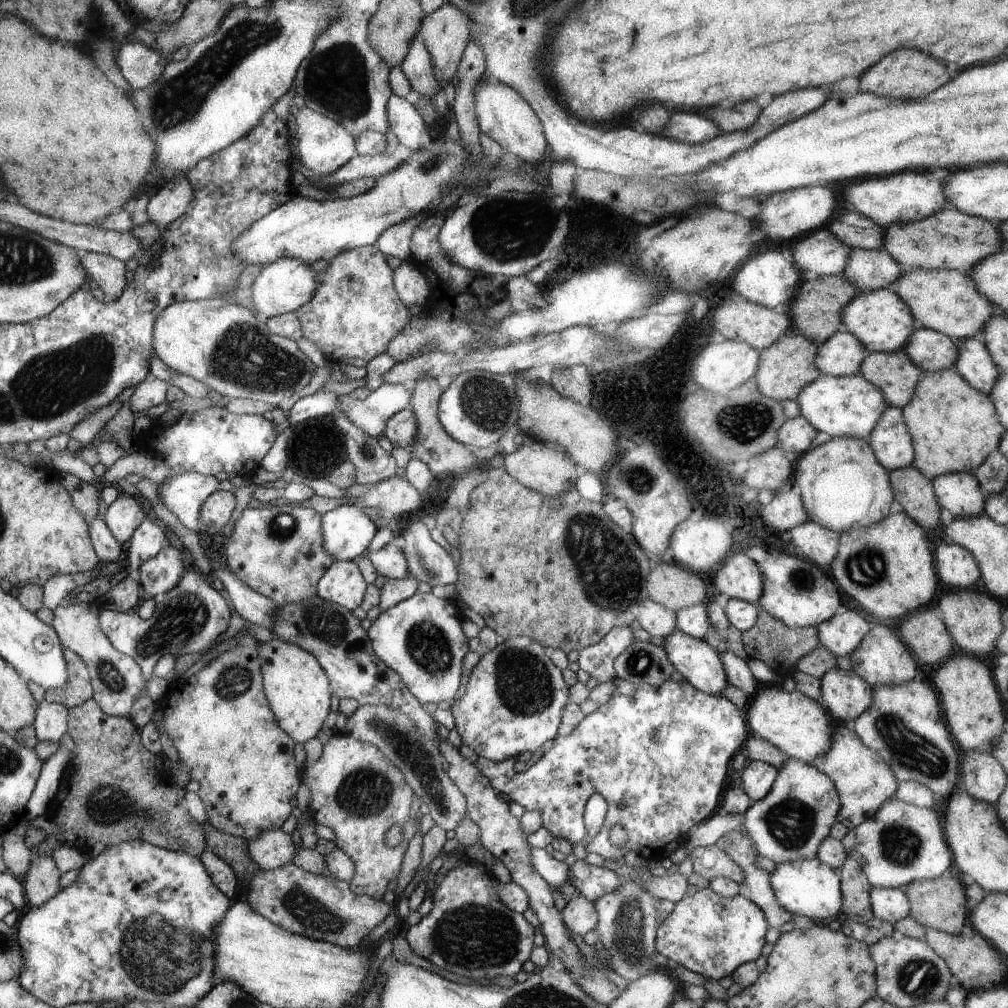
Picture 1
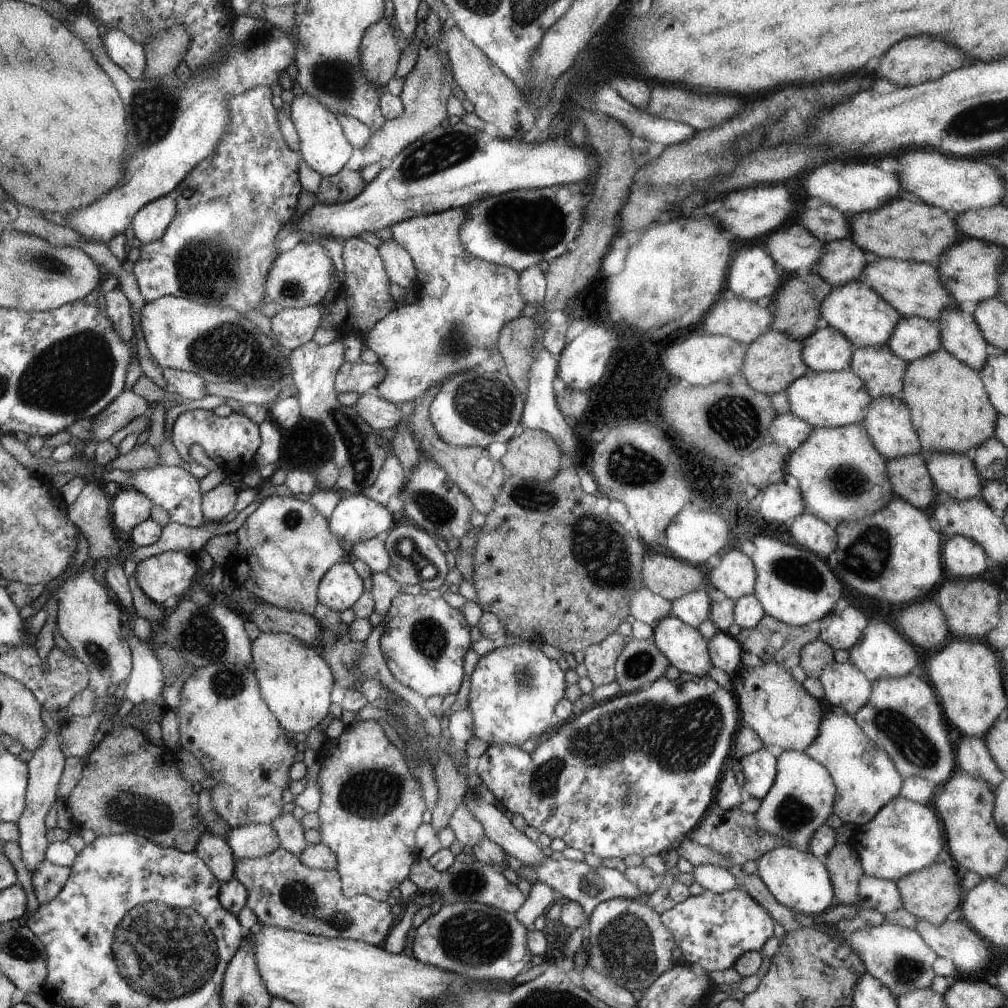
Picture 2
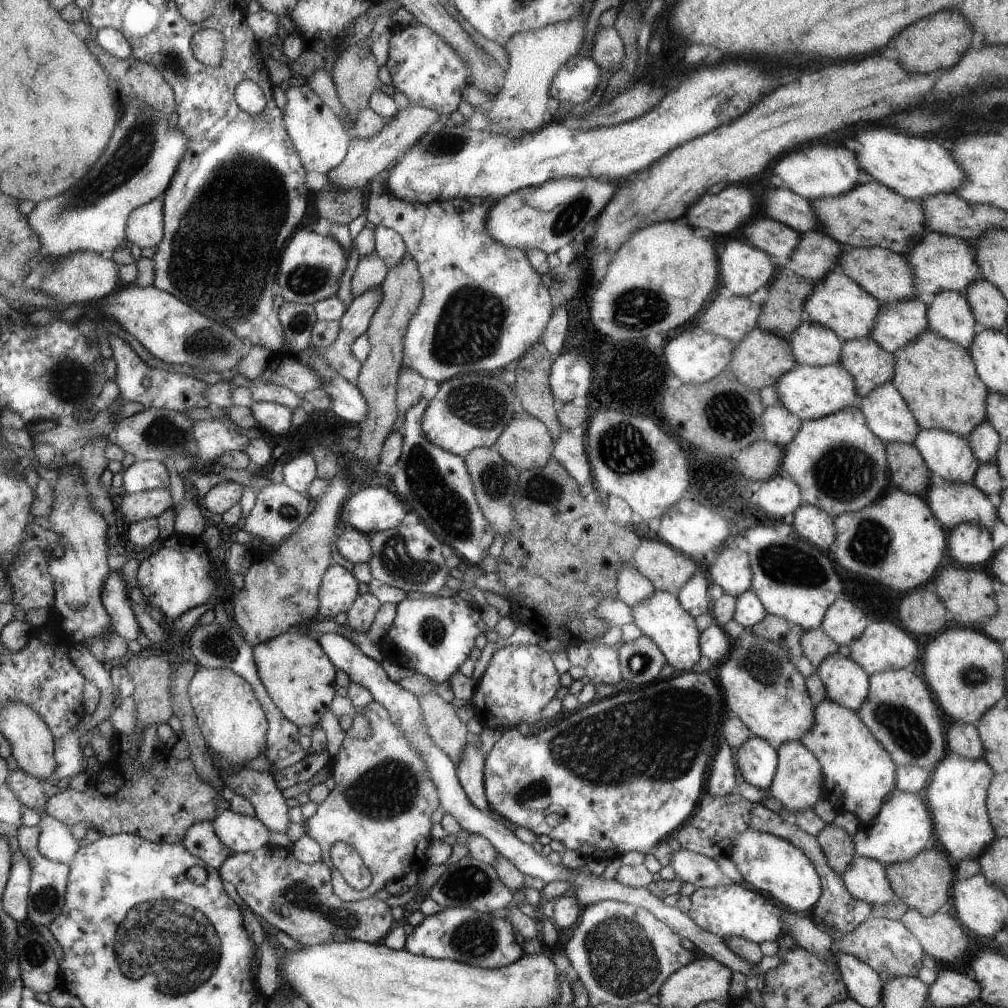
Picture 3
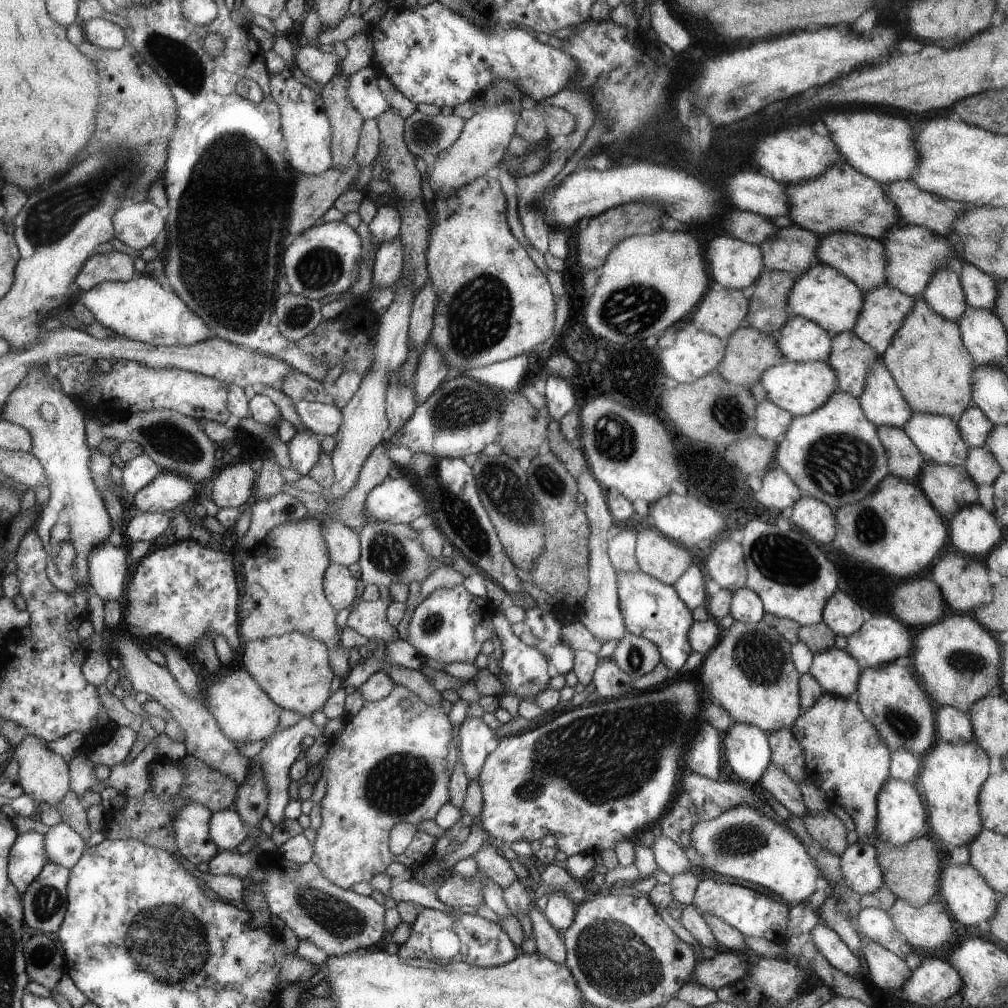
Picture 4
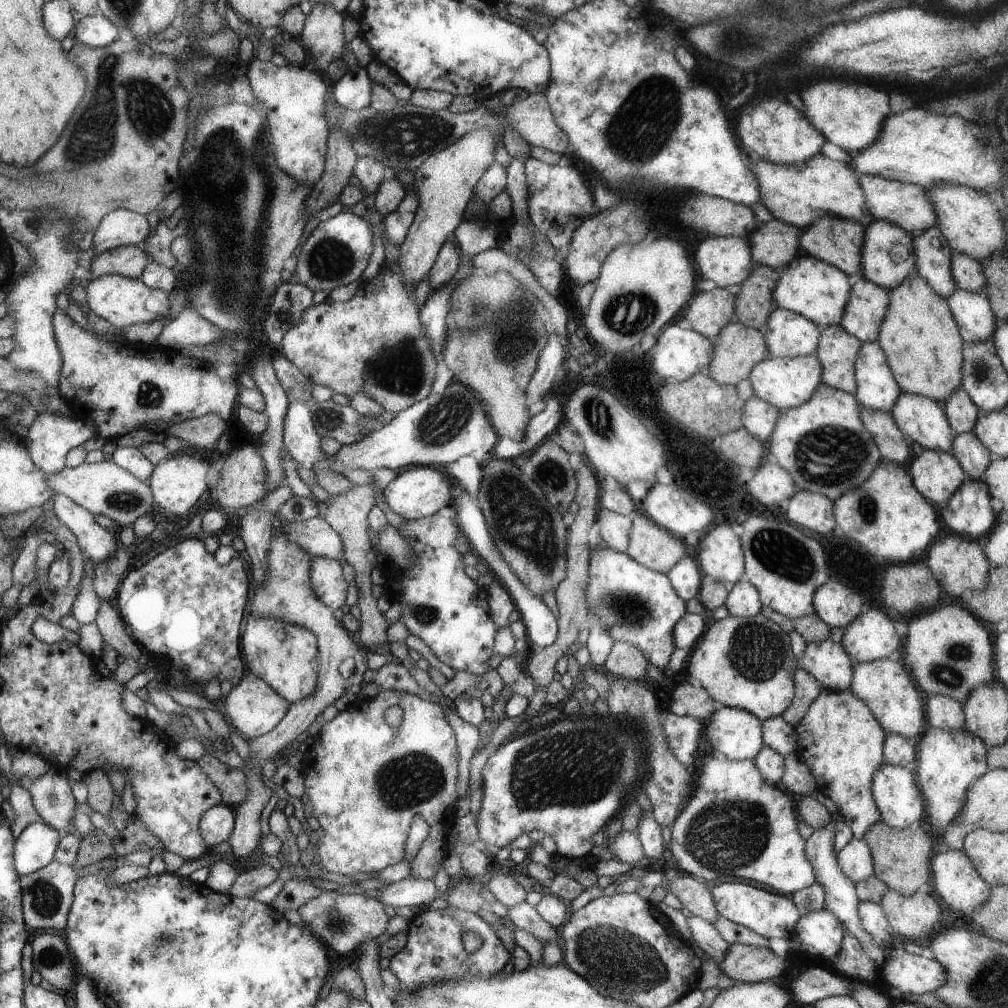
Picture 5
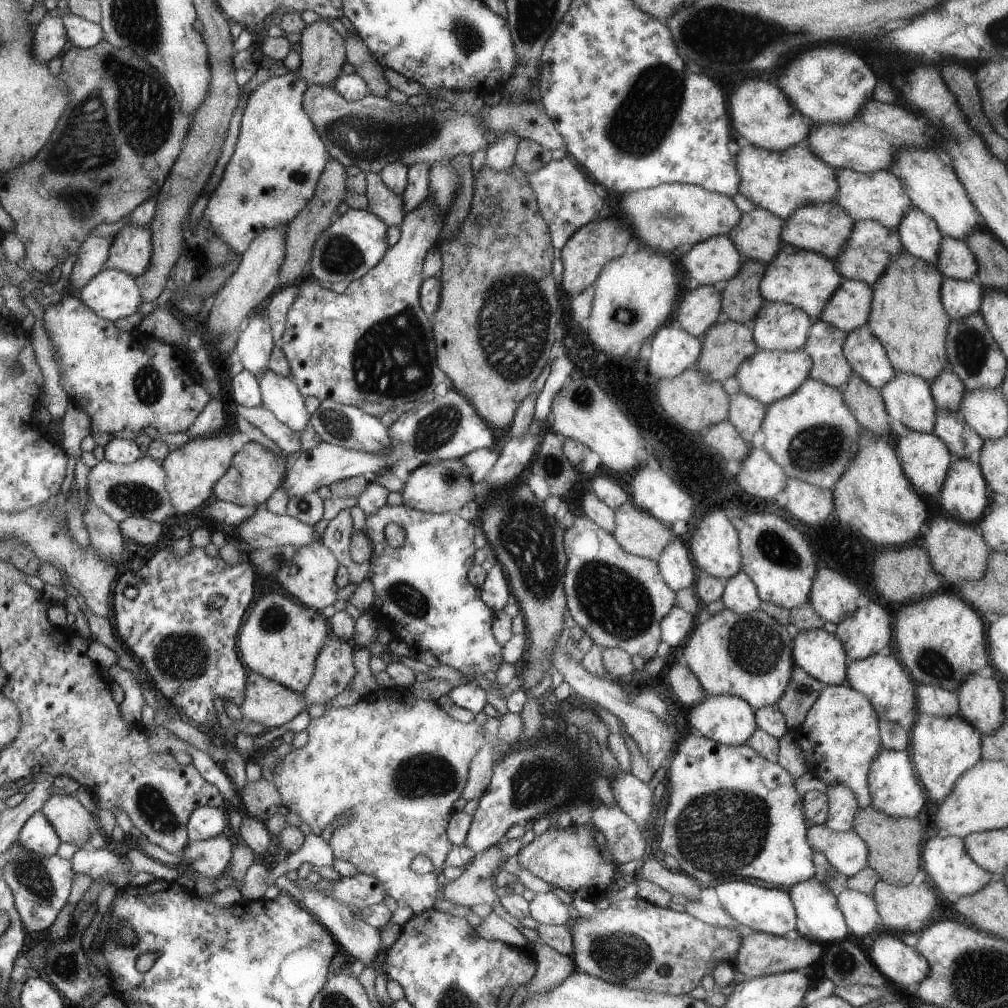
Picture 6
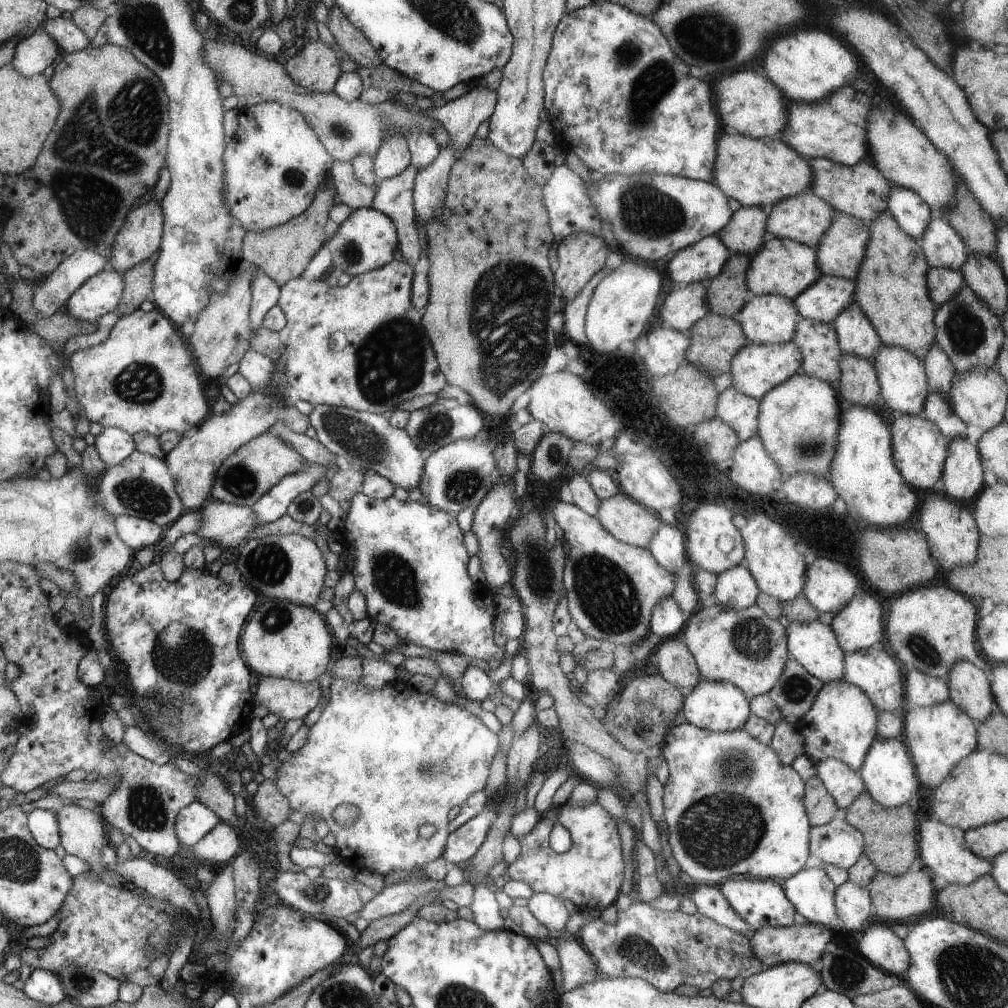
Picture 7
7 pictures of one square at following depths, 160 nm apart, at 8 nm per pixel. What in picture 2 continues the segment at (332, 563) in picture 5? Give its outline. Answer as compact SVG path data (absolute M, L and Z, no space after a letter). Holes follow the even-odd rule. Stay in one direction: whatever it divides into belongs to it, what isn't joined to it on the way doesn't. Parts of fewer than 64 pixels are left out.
M346 558L326 572L317 589L317 601L329 610L342 613L352 608L364 593L362 578L352 566L351 559Z

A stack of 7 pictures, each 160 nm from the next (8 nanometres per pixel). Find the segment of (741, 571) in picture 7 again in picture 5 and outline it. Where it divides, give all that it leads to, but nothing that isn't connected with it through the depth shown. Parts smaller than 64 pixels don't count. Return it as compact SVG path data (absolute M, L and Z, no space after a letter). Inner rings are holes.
M742 579L730 587L724 606L732 616L753 617L761 614L763 604L758 590Z

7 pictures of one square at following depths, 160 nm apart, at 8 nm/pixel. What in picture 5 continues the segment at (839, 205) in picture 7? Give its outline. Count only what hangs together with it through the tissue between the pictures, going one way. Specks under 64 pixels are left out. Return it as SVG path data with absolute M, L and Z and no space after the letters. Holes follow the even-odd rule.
M860 173L857 174L857 177L873 220L891 222L911 234L921 233L936 224L932 203L927 199L927 194L921 186Z

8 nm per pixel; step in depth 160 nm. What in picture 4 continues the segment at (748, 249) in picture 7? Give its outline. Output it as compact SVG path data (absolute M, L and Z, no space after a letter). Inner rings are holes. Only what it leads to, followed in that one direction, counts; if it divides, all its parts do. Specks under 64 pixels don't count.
M796 224L778 228L774 236L759 244L765 269L799 277L816 262L815 250L819 240L813 232Z

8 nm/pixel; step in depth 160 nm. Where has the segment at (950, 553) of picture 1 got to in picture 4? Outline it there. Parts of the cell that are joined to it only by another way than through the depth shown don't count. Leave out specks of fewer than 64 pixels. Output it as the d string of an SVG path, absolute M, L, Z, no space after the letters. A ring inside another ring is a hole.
M980 503L966 505L958 509L954 516L948 520L948 530L950 532L950 542L956 546L958 552L974 558L985 558L991 551L991 548L998 546L1002 540L1002 532L996 525L996 517L994 512L988 512Z

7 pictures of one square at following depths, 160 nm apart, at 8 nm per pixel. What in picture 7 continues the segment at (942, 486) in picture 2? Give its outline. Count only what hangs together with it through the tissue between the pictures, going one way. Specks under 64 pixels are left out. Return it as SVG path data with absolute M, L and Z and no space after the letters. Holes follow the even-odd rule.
M883 344L882 348L878 348L872 364L878 376L883 408L892 409L896 415L920 416L930 394L923 362L904 348Z

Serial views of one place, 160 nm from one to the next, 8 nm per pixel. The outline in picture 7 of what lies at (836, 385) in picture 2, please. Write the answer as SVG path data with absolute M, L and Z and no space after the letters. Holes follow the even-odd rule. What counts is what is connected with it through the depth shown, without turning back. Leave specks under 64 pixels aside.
M793 341L784 344L753 344L744 346L731 362L733 388L746 397L760 400L776 386L798 374L803 364L802 352Z

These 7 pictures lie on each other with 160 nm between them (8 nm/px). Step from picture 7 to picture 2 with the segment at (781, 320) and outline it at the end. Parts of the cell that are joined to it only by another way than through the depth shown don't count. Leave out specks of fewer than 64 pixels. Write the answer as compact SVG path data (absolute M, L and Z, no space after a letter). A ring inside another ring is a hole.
M821 325L802 341L801 357L812 371L848 369L855 348L834 328Z

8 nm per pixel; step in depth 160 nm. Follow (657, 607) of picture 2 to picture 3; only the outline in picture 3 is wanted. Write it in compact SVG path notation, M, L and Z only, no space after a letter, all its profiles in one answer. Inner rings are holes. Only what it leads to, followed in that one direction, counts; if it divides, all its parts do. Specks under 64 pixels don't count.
M634 565L624 566L618 572L618 597L628 608L636 608L640 602L650 600L656 588L636 570Z

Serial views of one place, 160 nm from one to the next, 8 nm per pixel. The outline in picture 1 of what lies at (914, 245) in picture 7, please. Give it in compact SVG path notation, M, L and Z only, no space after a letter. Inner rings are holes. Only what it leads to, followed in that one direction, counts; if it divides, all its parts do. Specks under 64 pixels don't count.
M954 368L924 372L916 384L914 398L901 410L912 436L913 466L930 480L976 470L990 454L999 451L1004 432L1007 432L1000 424L989 396L970 386Z

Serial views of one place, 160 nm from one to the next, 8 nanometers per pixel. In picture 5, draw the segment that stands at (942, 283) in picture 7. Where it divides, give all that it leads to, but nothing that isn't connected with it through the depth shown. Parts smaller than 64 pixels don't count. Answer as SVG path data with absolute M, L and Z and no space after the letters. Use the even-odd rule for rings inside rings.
M957 288L946 302L965 343L990 339L998 318L988 299L980 292Z

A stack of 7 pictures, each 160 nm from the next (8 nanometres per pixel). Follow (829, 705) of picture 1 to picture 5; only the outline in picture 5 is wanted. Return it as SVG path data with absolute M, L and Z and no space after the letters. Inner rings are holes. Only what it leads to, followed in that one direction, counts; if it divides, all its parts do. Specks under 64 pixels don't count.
M830 638L809 642L798 664L809 672L823 689L851 691L854 662L842 643Z

